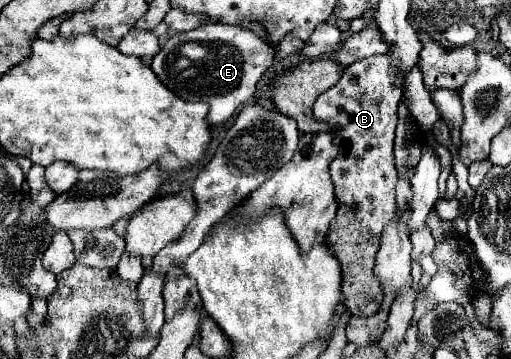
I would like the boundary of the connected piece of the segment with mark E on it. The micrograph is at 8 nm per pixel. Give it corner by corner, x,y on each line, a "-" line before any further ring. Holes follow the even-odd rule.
207,22
195,30
171,36
165,42
165,46
159,50
159,54
153,56
151,70
177,96
191,102
197,102
197,100
207,102
211,106
209,124
215,126
215,124
227,122
241,104
253,100
255,84
265,74
265,70
273,64
273,56
275,56
273,46
269,46
257,34
243,30
239,26
-
185,42
199,42
207,46
211,50
211,56
203,60
195,60
195,62
187,60
179,52
181,44

